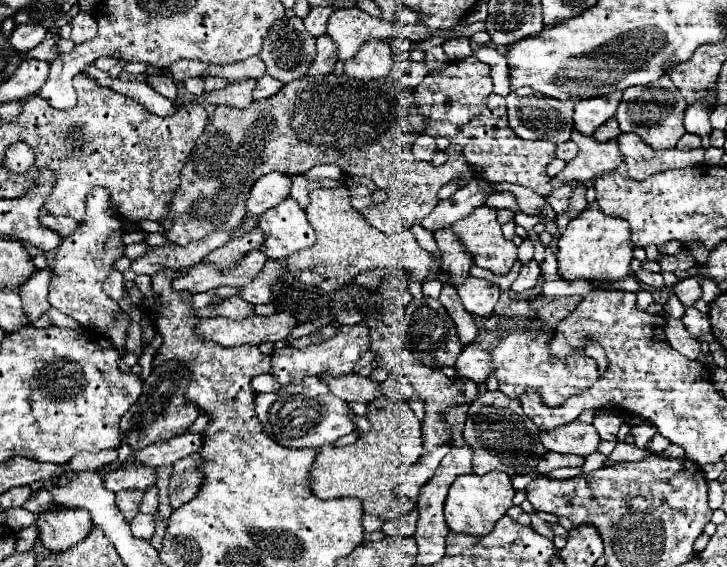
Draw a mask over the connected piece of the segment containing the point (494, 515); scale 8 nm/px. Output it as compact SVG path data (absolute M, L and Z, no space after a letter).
M492 470L484 476L468 474L468 476L458 476L446 496L444 502L444 516L446 524L454 532L470 534L470 536L484 536L490 534L496 522L506 514L506 510L512 506L514 498L514 488L512 488L512 478L500 470Z

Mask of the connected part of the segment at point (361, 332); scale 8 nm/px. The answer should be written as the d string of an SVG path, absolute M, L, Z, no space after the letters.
M352 324L352 326L340 326L338 334L326 342L306 346L302 350L294 348L282 348L276 350L272 356L272 376L280 384L290 384L290 382L302 382L304 376L316 376L322 372L330 374L350 374L356 366L356 362L364 356L364 352L370 346L370 328L364 324Z

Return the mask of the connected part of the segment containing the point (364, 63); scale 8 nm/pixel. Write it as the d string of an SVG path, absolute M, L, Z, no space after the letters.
M370 40L364 42L354 58L350 58L344 66L344 72L350 78L358 80L372 80L372 78L384 78L390 74L394 60L392 60L392 48L384 40Z

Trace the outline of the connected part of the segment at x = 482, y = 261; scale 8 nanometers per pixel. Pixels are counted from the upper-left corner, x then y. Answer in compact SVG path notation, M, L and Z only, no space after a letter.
M478 206L468 218L462 218L454 226L454 234L464 248L472 252L474 264L494 274L508 274L518 258L518 248L502 236L496 220L496 208Z

